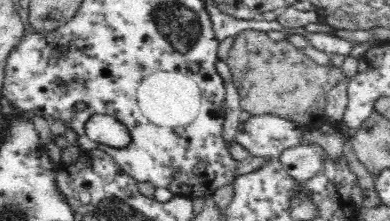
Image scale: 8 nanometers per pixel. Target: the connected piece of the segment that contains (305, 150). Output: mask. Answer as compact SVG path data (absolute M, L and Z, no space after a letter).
M317 143L300 144L286 148L280 154L280 162L286 167L295 182L302 183L316 178L323 169L326 153Z

